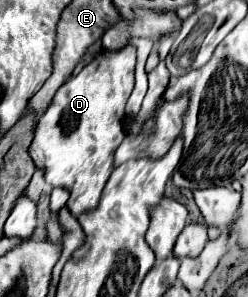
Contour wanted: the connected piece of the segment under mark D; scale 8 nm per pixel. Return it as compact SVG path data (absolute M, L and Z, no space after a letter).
M125 46L121 50L105 50L103 48L99 54L95 54L95 58L77 76L71 76L55 92L47 112L39 118L39 122L35 126L33 142L29 146L29 156L35 162L35 166L39 170L43 170L45 180L51 186L61 186L71 192L67 206L75 218L81 212L97 206L101 190L113 172L113 154L115 154L117 146L121 144L121 140L125 138L121 122L125 116L127 98L135 86L135 62L137 62L135 46Z

